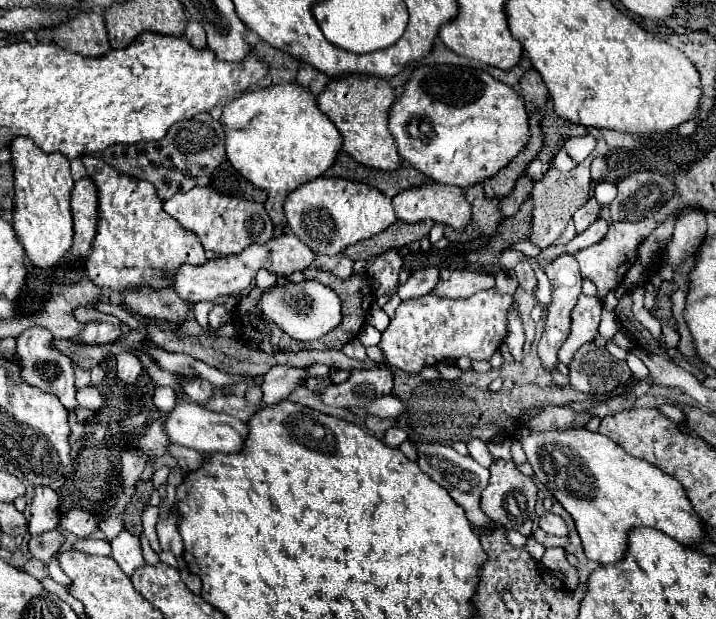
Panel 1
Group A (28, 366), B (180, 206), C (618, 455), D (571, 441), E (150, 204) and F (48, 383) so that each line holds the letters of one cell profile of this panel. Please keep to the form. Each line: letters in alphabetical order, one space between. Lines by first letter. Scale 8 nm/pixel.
A F
B
C D
E

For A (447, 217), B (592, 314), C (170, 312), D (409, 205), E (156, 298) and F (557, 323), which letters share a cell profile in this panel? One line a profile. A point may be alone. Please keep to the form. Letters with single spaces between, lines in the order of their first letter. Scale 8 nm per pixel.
A D
B
C E
F

